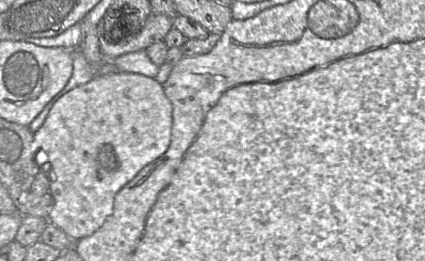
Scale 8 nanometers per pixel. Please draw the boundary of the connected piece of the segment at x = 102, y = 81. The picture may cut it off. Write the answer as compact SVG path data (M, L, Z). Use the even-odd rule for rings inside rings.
M117 71L109 74L97 74L89 82L71 89L60 97L50 109L42 126L34 132L33 141L31 143L32 152L36 154L38 151L39 166L46 162L49 162L51 165L48 178L50 181L50 190L54 199L54 205L48 215L48 221L58 228L61 228L73 241L90 236L97 231L103 225L107 217L111 215L116 193L125 184L131 181L143 167L159 158L168 150L171 142L172 124L172 104L165 94L163 85L153 77L148 77L139 73ZM104 144L112 145L117 156L117 166L112 170L105 169L100 165L98 160L99 150Z

